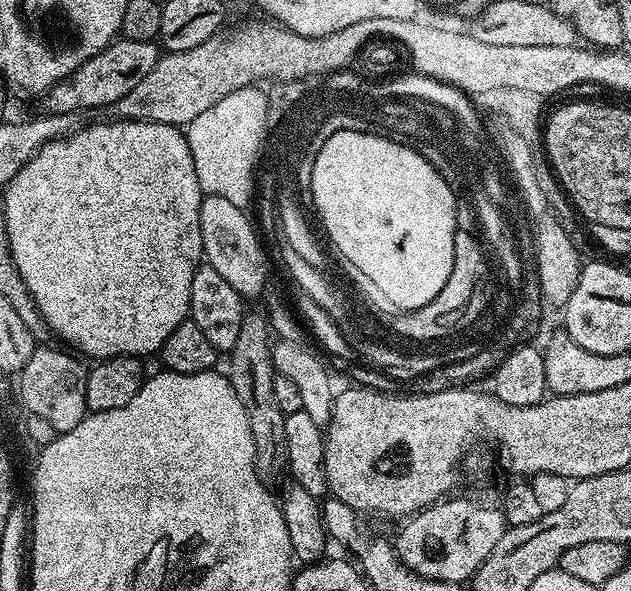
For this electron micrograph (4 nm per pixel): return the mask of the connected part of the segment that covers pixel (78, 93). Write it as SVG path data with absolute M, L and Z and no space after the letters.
M116 39L105 50L93 54L93 58L86 60L76 72L47 89L46 111L52 116L71 116L86 108L110 109L121 98L125 98L125 94L129 94L129 90L133 90L133 86L137 86L137 82L141 82L149 70L153 70L160 55L160 49L152 42Z

